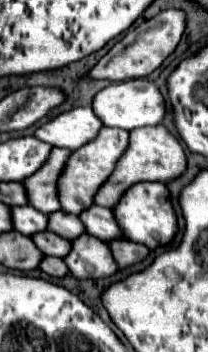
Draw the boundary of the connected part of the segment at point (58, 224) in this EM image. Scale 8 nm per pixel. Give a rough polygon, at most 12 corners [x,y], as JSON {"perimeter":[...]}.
{"perimeter":[[48,214],[48,230],[70,240],[86,232],[74,214]]}

